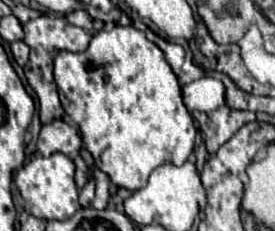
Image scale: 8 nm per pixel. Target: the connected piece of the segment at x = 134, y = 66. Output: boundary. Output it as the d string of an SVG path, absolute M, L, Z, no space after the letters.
M114 25L96 33L84 53L60 51L54 59L54 81L58 85L64 111L78 125L86 151L94 157L96 165L110 177L112 185L138 191L146 185L150 173L164 165L182 165L194 149L194 121L188 113L178 79L164 59L164 53L134 27Z

